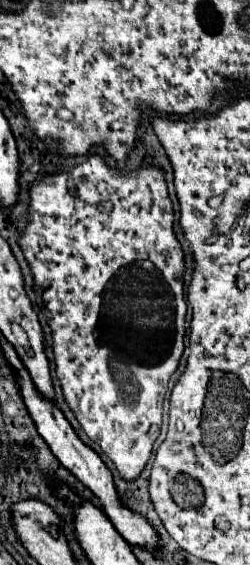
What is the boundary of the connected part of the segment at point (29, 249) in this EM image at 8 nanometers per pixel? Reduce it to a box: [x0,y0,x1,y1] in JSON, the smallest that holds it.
[17,154,187,482]

